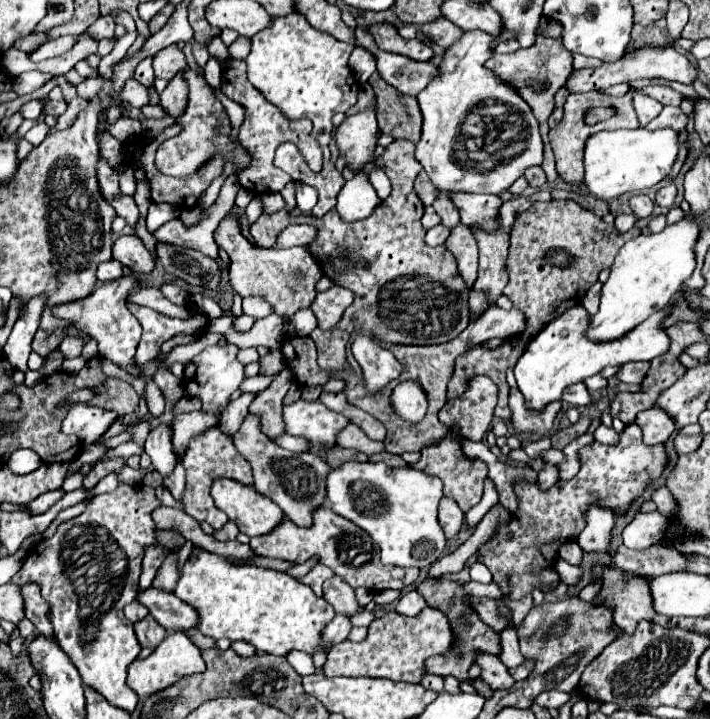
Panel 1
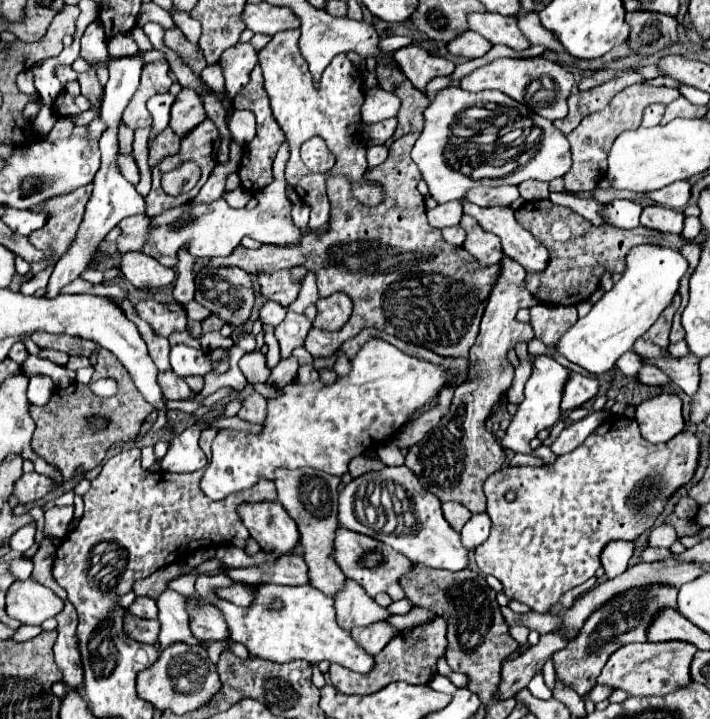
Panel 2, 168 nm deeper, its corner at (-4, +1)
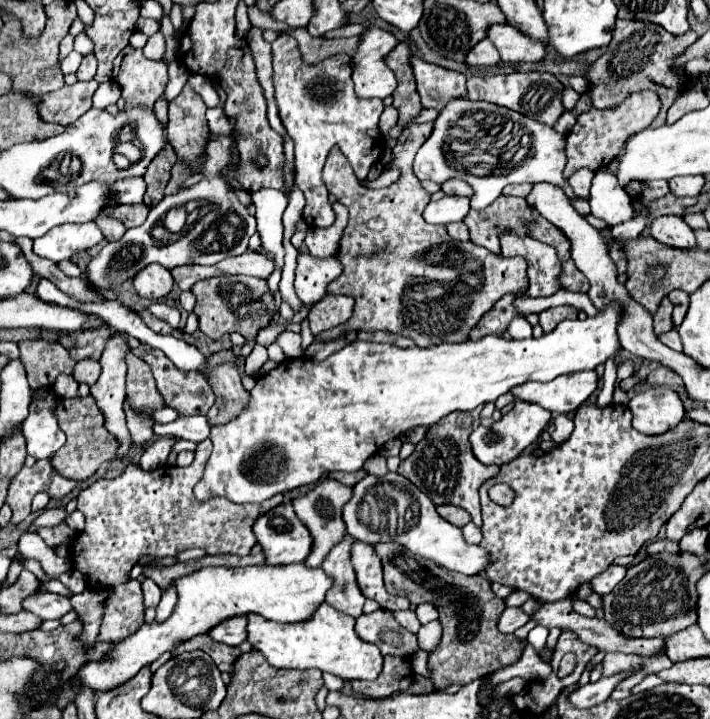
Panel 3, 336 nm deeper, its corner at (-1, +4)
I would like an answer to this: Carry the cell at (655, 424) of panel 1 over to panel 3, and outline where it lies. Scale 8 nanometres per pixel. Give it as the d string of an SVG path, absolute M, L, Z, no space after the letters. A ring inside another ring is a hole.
M651 388L629 400L633 412L633 428L641 434L663 434L675 428L685 418L685 408L679 394L671 388Z

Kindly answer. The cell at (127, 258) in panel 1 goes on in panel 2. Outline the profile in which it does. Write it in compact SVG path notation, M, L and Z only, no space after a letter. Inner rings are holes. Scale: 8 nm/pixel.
M140 251L122 255L122 275L134 285L134 289L160 289L168 287L174 281L174 271L166 269L152 257L146 257Z

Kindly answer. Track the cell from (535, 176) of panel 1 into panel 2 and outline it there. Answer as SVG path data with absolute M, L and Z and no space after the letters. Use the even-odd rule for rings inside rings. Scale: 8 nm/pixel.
M524 181L518 185L520 197L526 201L536 201L536 199L548 199L550 191L548 191L548 183L544 181Z

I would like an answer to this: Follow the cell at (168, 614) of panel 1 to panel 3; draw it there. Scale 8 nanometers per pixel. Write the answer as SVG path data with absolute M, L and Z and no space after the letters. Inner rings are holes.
M229 618L227 622L219 622L219 626L215 626L215 630L209 630L207 634L217 642L239 646L241 642L245 642L247 636L245 626L247 626L247 618Z

